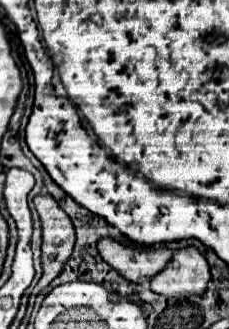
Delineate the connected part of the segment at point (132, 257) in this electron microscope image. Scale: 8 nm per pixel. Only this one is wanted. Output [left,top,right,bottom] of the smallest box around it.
[97,237,171,283]

